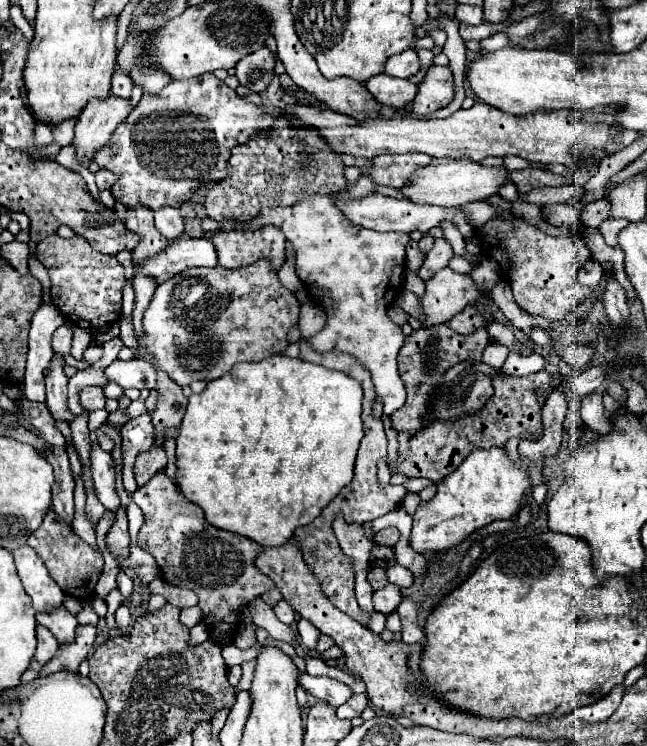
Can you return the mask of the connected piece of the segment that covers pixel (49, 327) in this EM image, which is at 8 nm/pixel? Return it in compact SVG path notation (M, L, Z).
M42 303L32 317L24 379L24 397L30 401L44 401L44 369L54 355L50 347L50 337L60 325L64 325L64 321L66 317L48 303Z

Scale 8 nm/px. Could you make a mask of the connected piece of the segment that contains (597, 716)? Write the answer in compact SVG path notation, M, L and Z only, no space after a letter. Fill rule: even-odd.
M618 685L616 691L612 691L608 697L596 701L596 705L588 705L588 707L582 707L576 711L576 715L584 721L584 723L598 723L598 721L604 721L608 719L620 705L622 701L622 695L624 695L624 687Z

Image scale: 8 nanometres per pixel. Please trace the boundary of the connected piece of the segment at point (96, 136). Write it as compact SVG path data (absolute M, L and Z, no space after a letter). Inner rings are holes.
M108 95L106 99L90 99L76 123L74 147L84 165L90 163L92 153L108 143L108 137L132 111L130 99Z

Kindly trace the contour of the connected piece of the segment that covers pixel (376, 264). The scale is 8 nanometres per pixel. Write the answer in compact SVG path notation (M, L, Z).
M360 175L360 179L348 183L346 189L340 193L310 195L288 207L278 205L262 209L258 217L252 217L248 221L224 219L218 223L216 229L204 231L204 237L212 239L214 235L226 233L236 227L262 229L266 225L274 225L282 229L296 253L298 277L308 287L310 299L326 311L324 329L310 337L308 345L318 353L340 351L352 355L364 369L370 371L376 389L376 399L382 401L384 415L392 415L406 401L406 391L396 365L398 351L404 343L404 333L398 325L390 321L387 310L402 289L404 251L410 237L408 233L380 233L374 229L354 225L336 205L338 195L348 195L350 199L356 199L374 193L376 181L368 175Z

